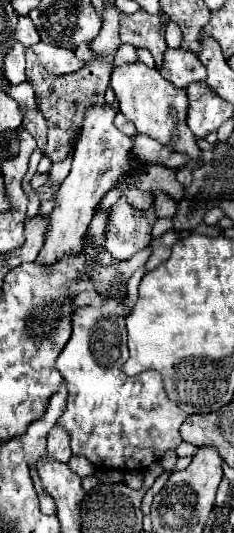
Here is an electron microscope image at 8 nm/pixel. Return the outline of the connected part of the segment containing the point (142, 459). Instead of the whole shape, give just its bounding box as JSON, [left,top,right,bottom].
[56,296,188,470]

